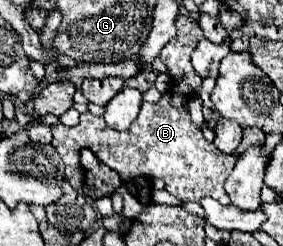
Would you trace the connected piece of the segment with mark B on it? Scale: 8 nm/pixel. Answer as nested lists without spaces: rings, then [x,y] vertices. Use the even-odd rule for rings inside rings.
[[[178,16],[176,20],[178,34],[164,46],[160,52],[160,60],[168,66],[172,88],[162,96],[158,104],[142,104],[142,110],[138,118],[132,122],[132,126],[124,132],[112,130],[106,126],[102,116],[94,116],[90,112],[84,112],[80,116],[80,124],[74,128],[68,128],[64,124],[52,126],[52,146],[58,150],[66,164],[66,180],[78,190],[84,184],[84,168],[80,166],[80,150],[88,148],[96,154],[96,158],[120,174],[122,180],[132,180],[138,176],[148,178],[162,178],[166,182],[166,190],[176,196],[182,202],[190,200],[202,200],[206,196],[218,200],[220,204],[228,204],[228,194],[224,192],[224,182],[230,176],[230,170],[234,168],[236,156],[222,154],[214,144],[206,142],[200,128],[190,120],[188,112],[188,98],[198,92],[204,106],[212,108],[210,94],[214,90],[215,79],[204,78],[200,80],[198,74],[194,74],[194,68],[190,64],[190,56],[196,48],[196,44],[204,38],[200,26],[196,20],[188,16]]]

